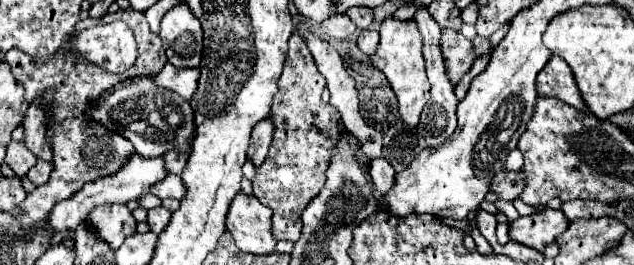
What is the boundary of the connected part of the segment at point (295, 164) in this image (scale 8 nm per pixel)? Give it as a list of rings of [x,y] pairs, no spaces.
[[[293,31],[289,37],[285,67],[279,79],[279,91],[271,107],[271,117],[275,123],[273,143],[253,179],[253,195],[273,209],[273,237],[277,241],[299,239],[301,213],[323,189],[333,147],[339,141],[339,111],[321,101],[323,89],[325,77],[319,73],[303,35]]]

